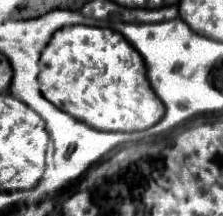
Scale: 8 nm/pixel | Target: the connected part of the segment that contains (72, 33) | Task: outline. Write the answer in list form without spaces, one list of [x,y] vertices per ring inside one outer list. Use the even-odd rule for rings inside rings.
[[[72,25],[58,29],[40,57],[40,91],[58,109],[100,131],[142,131],[156,125],[164,115],[162,101],[154,95],[140,53],[112,29]]]

